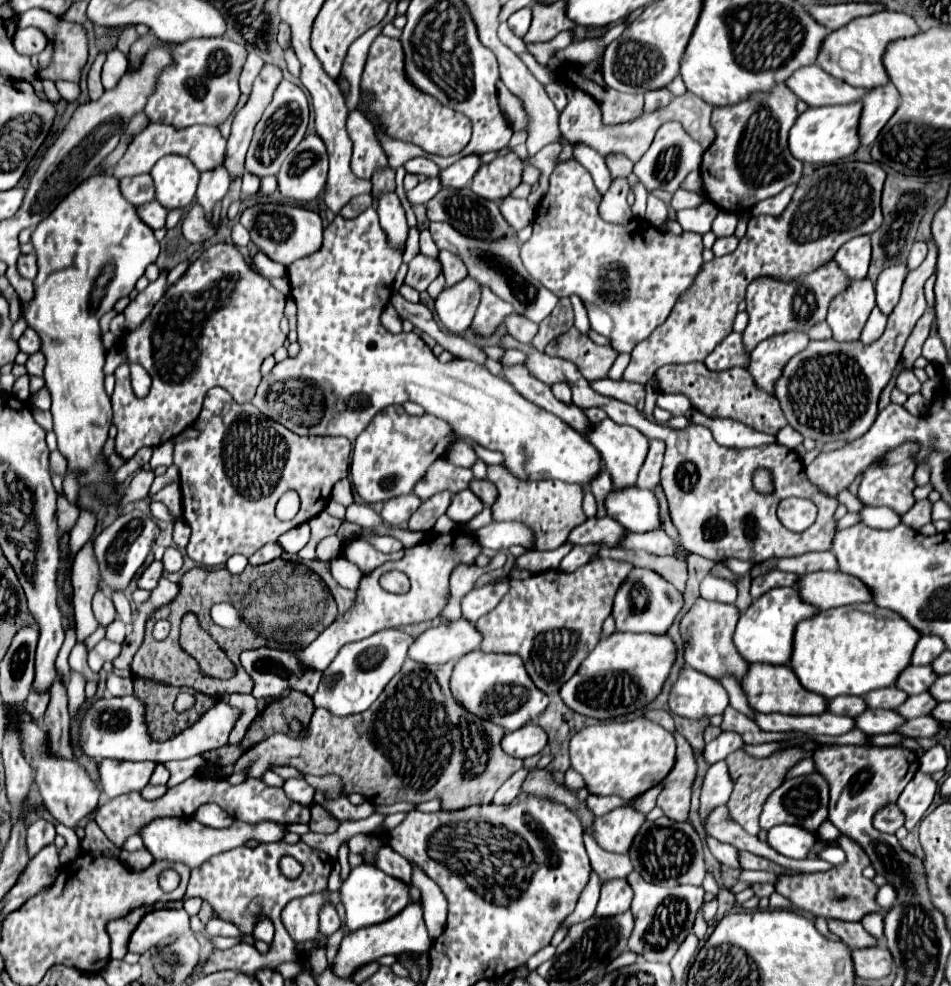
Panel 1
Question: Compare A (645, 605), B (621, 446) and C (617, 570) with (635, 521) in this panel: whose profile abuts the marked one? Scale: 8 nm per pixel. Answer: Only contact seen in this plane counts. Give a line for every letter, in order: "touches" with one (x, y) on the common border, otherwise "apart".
A: apart
B: touches (624, 486)
C: apart

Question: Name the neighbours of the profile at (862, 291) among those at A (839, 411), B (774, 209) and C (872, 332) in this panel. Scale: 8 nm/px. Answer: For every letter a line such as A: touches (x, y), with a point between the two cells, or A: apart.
A: touches (844, 341)
B: apart
C: touches (866, 321)

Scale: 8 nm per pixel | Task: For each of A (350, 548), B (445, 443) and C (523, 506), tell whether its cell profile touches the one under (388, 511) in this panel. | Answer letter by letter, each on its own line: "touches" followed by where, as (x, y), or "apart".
A: apart
B: touches (398, 496)
C: apart

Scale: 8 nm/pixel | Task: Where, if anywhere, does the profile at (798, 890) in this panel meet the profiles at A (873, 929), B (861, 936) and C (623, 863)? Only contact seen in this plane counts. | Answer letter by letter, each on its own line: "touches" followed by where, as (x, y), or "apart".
A: touches (872, 913)
B: touches (843, 920)
C: apart

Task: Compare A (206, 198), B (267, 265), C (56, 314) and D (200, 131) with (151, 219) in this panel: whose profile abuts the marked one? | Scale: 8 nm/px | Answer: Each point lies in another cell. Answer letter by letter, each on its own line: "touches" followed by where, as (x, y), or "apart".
A: apart
B: apart
C: touches (141, 220)
D: apart

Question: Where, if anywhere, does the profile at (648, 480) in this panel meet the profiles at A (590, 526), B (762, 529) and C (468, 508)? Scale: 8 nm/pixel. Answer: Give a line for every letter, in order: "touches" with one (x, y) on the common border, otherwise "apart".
A: apart
B: touches (662, 457)
C: apart

